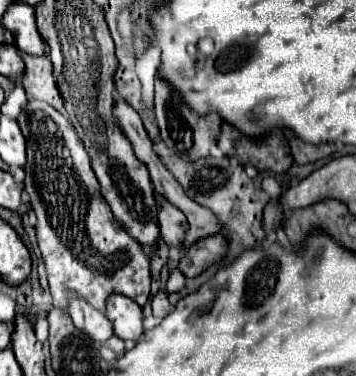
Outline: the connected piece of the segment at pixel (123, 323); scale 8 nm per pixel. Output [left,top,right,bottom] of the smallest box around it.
[106,295,142,339]

